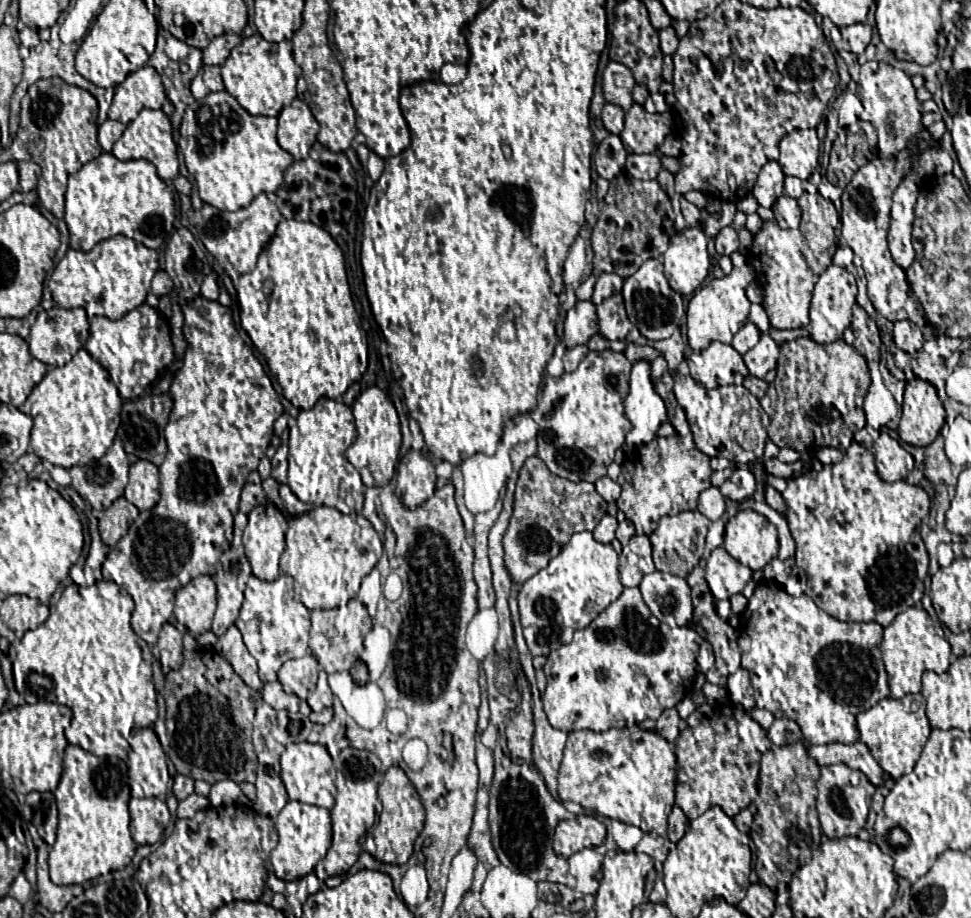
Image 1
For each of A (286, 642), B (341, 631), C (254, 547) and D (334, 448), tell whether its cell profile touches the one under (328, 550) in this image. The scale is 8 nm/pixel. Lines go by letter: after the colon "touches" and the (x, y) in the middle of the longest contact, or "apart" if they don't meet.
A: touches (294, 592)
B: touches (333, 607)
C: touches (284, 546)
D: touches (338, 509)

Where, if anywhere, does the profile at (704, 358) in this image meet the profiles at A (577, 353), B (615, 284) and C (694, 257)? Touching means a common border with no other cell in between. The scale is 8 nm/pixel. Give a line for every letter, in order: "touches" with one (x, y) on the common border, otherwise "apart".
A: apart
B: apart
C: apart

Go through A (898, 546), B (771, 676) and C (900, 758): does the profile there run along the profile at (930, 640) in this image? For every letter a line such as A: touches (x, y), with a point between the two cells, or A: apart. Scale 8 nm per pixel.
A: touches (895, 617)
B: touches (884, 664)
C: touches (904, 695)

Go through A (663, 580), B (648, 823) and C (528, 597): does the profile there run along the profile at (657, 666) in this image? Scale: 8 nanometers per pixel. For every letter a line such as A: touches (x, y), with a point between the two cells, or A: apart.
A: touches (654, 615)
B: touches (604, 730)
C: touches (586, 625)

